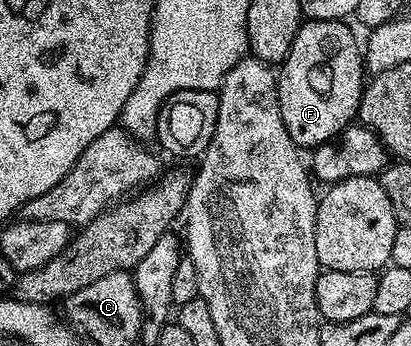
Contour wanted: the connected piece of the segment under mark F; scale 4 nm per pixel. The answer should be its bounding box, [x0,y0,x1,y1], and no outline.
[276,20,364,151]

